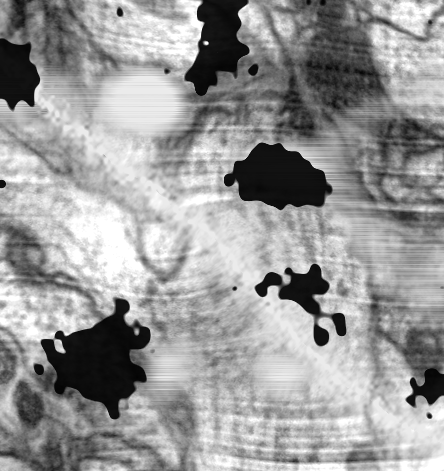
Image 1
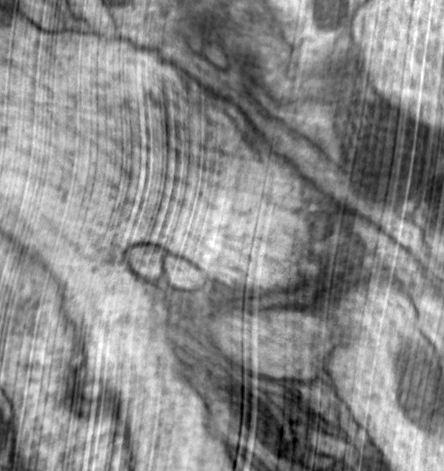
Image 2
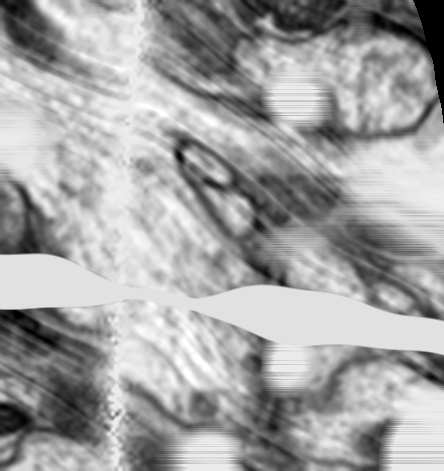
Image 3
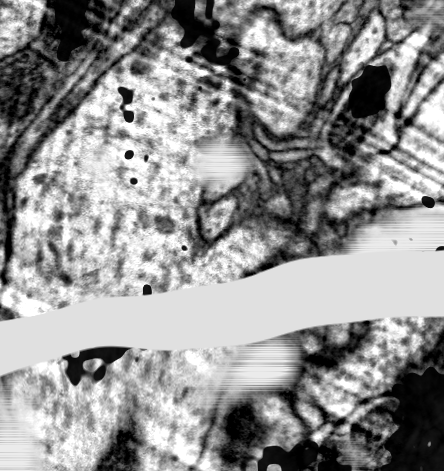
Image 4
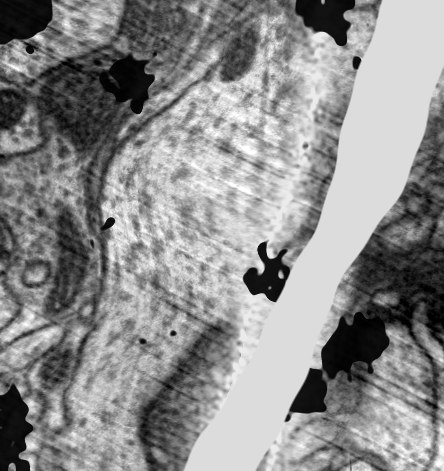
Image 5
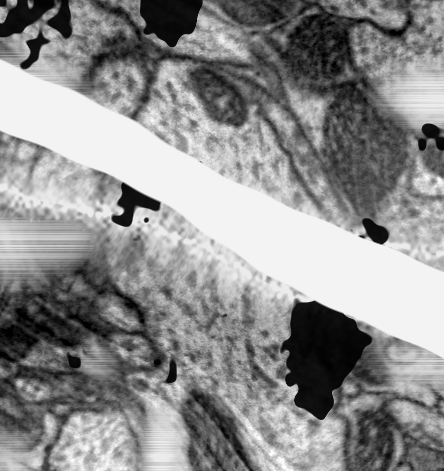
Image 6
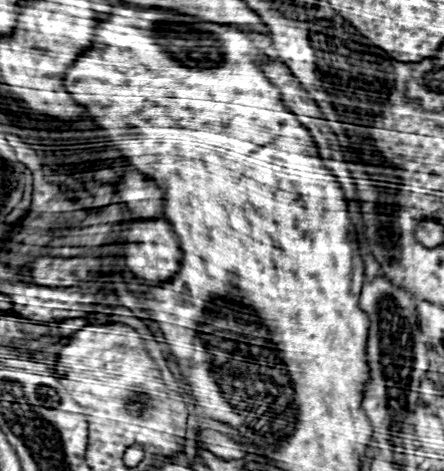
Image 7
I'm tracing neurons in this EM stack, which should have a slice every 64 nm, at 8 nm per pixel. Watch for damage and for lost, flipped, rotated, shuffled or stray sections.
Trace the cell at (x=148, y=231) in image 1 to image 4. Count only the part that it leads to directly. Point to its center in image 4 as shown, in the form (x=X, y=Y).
(x=214, y=220)

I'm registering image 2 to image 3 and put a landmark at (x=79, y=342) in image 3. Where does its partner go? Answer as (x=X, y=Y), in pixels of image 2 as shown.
(x=261, y=113)

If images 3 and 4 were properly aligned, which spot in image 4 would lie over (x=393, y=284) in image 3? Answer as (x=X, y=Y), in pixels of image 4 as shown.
(x=341, y=52)

